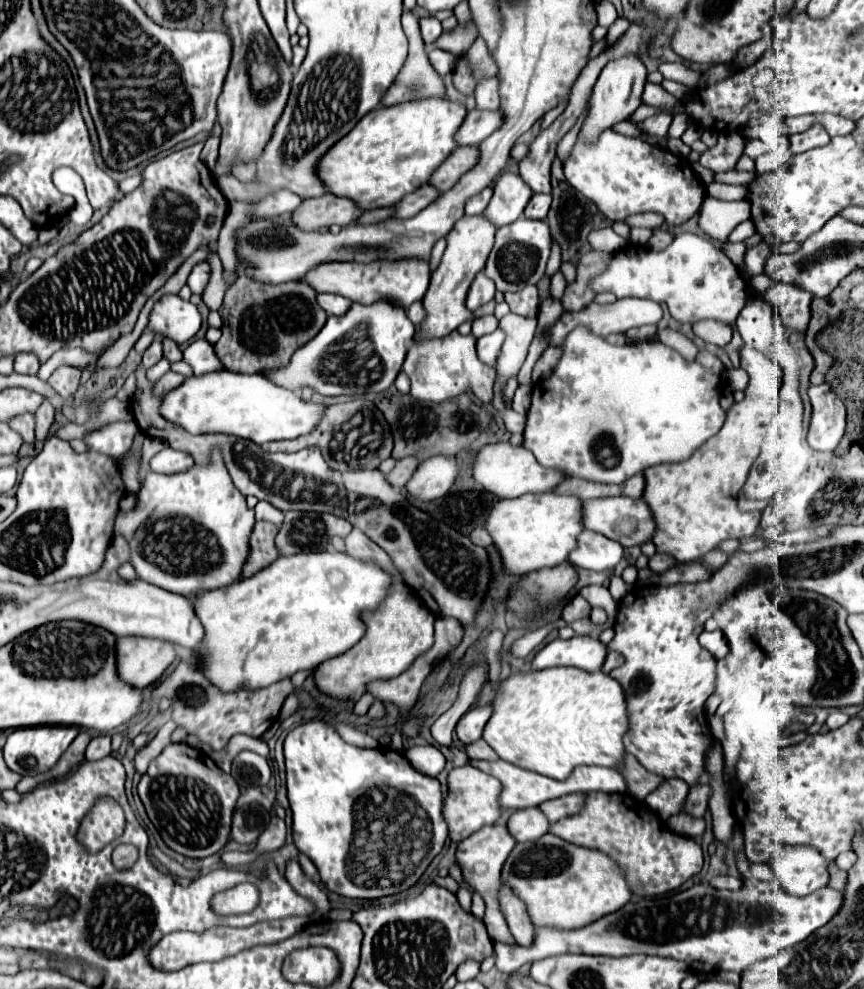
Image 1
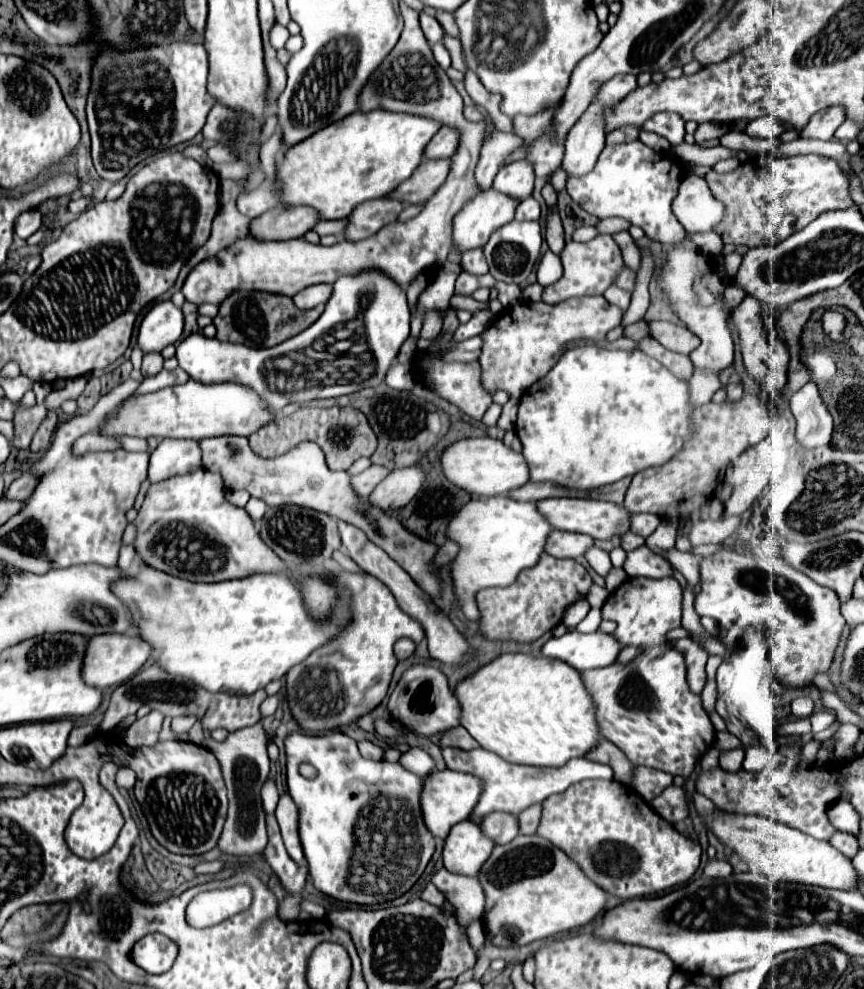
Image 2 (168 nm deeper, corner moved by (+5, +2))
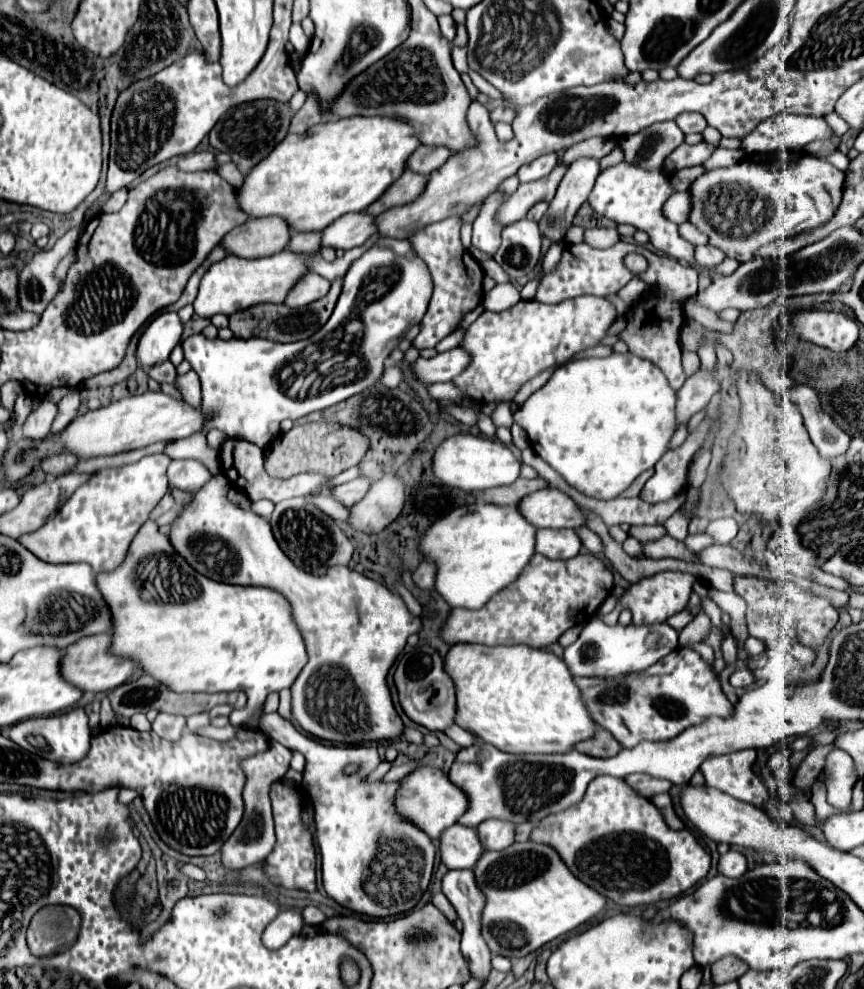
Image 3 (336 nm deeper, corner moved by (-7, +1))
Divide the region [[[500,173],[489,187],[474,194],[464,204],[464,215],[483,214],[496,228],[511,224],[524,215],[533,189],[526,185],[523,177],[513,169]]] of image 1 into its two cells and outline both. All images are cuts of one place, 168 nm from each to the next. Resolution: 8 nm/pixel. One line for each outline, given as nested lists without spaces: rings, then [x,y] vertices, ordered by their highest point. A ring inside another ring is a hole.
[[[513,169],[500,173],[492,184],[493,194],[487,208],[482,212],[496,228],[511,224],[524,215],[533,189],[526,185],[523,177]]]
[[[492,185],[481,190],[480,194],[474,194],[464,204],[464,215],[473,216],[481,214],[487,208],[493,194]]]

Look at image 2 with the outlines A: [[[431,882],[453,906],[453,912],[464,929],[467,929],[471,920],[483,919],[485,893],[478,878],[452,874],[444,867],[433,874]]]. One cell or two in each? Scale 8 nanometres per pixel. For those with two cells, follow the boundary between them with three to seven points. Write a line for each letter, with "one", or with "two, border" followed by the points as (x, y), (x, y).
A: one

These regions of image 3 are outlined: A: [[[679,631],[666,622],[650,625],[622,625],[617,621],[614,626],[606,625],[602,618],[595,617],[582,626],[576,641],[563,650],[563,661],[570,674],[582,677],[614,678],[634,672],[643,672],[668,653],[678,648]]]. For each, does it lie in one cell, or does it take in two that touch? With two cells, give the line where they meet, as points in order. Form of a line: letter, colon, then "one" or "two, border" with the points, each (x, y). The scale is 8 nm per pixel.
A: one

